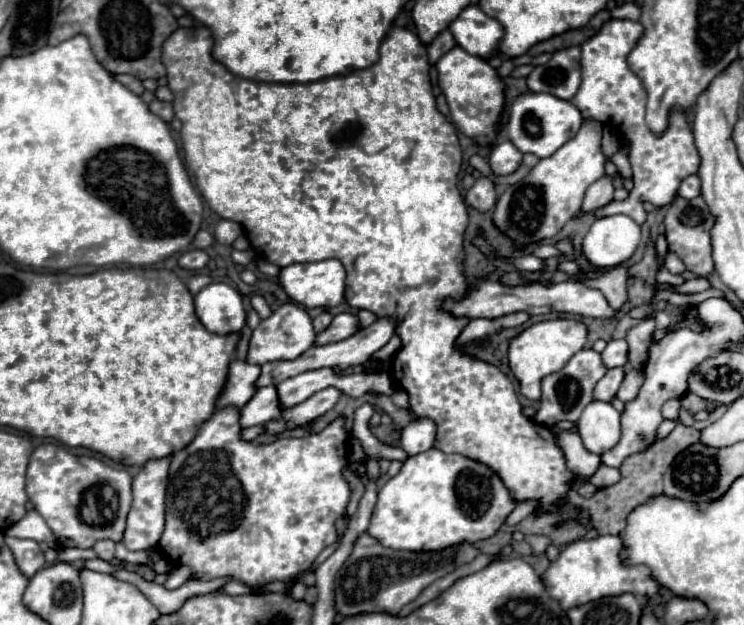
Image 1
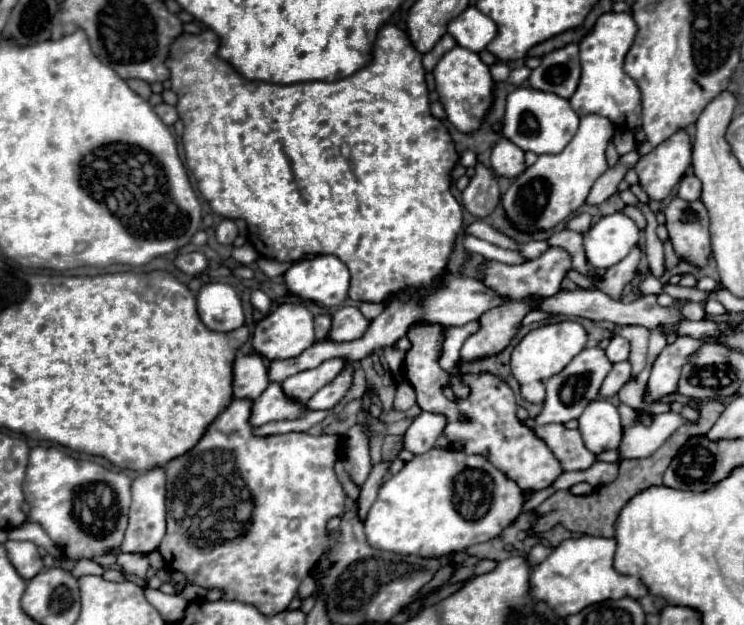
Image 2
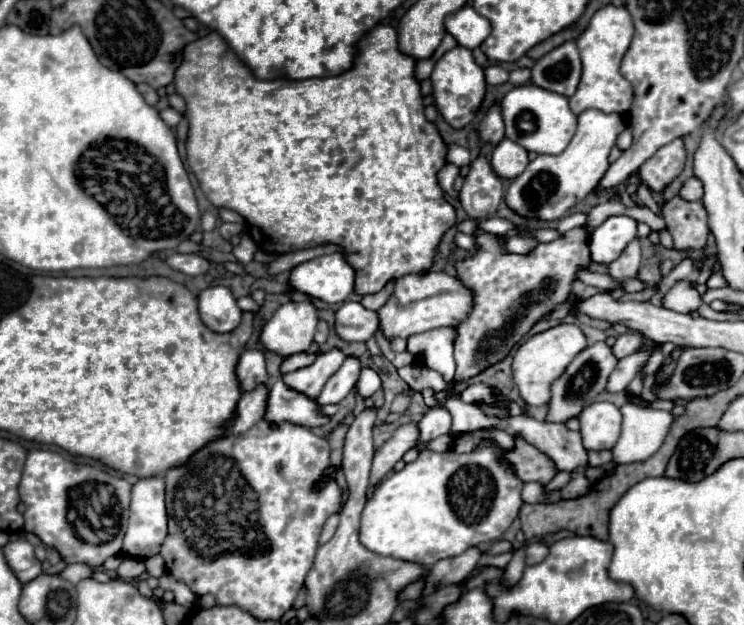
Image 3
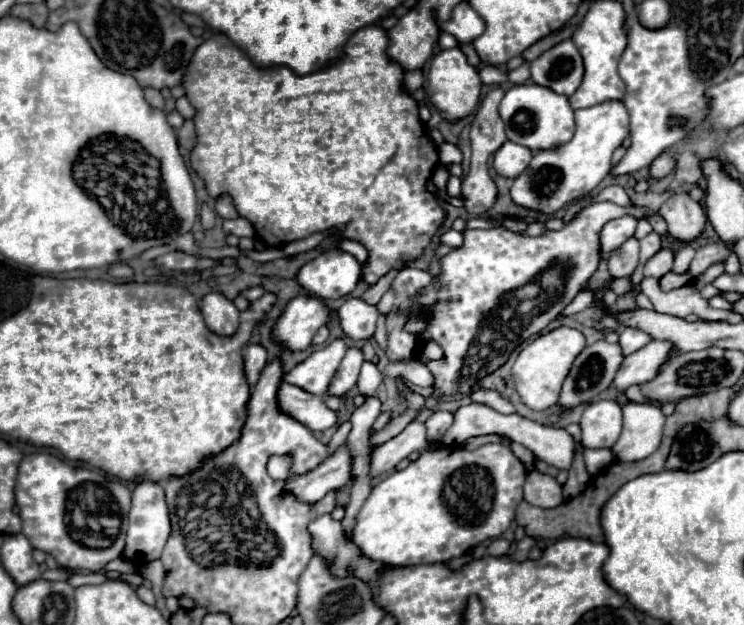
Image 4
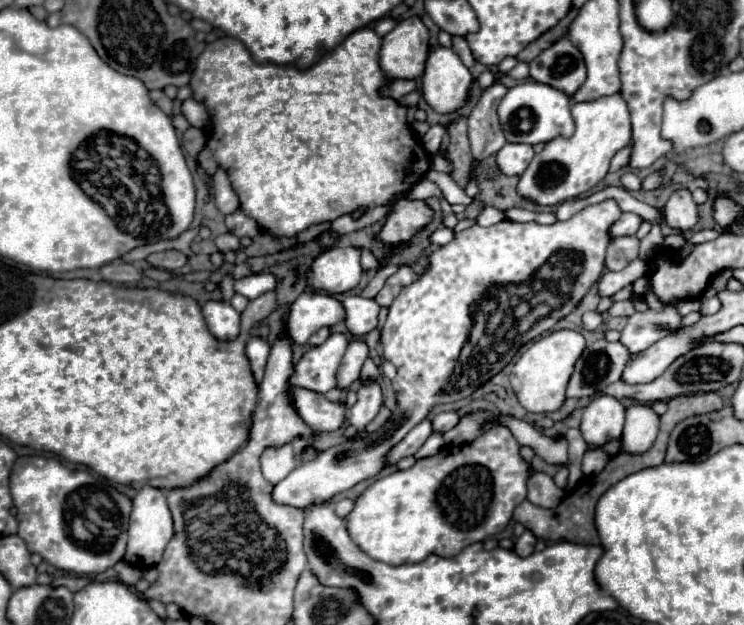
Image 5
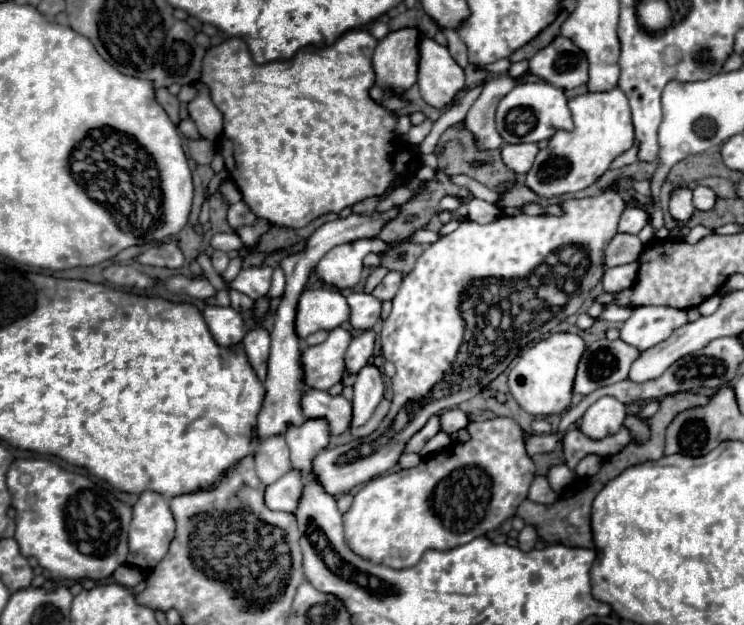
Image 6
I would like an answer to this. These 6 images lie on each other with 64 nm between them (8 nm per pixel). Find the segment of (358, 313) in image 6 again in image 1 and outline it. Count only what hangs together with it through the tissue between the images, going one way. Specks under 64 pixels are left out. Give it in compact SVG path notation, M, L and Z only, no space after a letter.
M338 314L334 316L332 324L316 334L316 346L324 346L324 344L332 344L332 342L340 342L350 338L352 334L358 332L358 318L354 314Z

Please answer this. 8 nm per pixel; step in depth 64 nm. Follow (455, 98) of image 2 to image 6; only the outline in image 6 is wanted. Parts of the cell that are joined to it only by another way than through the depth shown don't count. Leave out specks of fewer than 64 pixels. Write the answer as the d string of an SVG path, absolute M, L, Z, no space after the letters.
M422 34L420 50L422 50L422 62L420 62L420 68L418 68L418 86L422 82L420 94L422 94L424 102L428 102L434 108L448 108L454 102L456 94L466 86L466 74L458 66L458 62L450 56L446 46L440 46L438 42L434 42L432 38L428 38L424 34Z

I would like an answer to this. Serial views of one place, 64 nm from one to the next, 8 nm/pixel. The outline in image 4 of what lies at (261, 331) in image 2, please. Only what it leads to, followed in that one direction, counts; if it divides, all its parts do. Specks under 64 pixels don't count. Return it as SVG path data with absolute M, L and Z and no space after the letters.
M298 296L288 302L272 326L272 340L300 352L312 344L316 330L328 322L328 308L314 296Z

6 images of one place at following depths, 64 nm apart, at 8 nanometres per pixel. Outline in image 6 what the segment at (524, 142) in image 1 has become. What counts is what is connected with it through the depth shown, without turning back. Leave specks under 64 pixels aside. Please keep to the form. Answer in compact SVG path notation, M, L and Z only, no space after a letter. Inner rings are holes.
M526 82L526 84L518 84L514 86L498 104L496 110L496 128L500 132L500 136L504 138L506 144L520 144L520 142L542 142L542 140L550 140L558 130L572 130L572 116L568 110L568 98L564 94L562 88L550 86L548 82ZM518 108L528 108L530 114L520 114L520 124L514 130L512 124L506 122L508 112L518 110Z

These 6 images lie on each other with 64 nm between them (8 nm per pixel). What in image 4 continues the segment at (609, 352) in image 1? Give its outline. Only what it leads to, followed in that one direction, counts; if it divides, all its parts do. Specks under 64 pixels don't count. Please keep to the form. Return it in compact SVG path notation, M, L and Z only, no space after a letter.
M624 328L622 334L620 334L620 348L622 348L622 354L628 356L640 348L644 348L652 338L648 334L644 334L642 330L636 330L636 328Z

